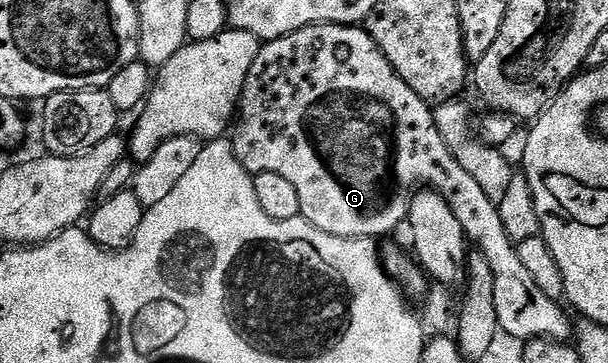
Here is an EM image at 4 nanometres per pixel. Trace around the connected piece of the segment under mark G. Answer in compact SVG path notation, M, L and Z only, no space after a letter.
M320 24L306 26L289 36L281 36L277 40L260 45L257 56L253 60L253 68L249 68L249 76L243 85L243 95L239 98L237 121L233 126L233 134L235 130L233 145L237 160L252 176L261 172L277 172L277 176L292 182L293 188L297 191L297 197L301 200L300 215L306 218L309 224L321 228L321 232L329 232L333 236L382 239L382 234L391 234L399 225L402 227L406 223L407 213L411 207L411 198L415 195L416 190L420 188L434 190L435 193L442 196L445 204L449 204L449 208L453 208L453 216L457 216L457 220L467 236L468 243L475 245L476 242L479 245L476 247L483 253L485 260L489 260L489 268L493 268L493 304L497 308L500 330L504 330L510 336L524 340L545 338L553 342L567 342L570 339L571 322L567 319L566 312L559 307L560 303L556 299L545 296L545 292L541 292L541 288L537 288L537 284L533 284L533 276L529 276L525 264L521 264L518 245L512 242L509 233L501 222L498 205L495 205L493 200L489 200L489 197L485 196L484 189L473 180L472 176L469 176L468 172L465 172L465 168L451 154L450 148L442 139L441 132L437 130L432 111L428 102L421 96L417 96L417 92L413 92L413 88L409 88L409 84L405 84L405 80L401 80L401 76L397 76L397 72L381 52L381 48L377 48L377 44L362 25Z

